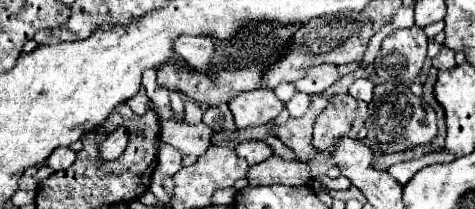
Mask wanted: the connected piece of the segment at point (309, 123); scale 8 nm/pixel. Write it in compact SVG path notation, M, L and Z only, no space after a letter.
M323 94L311 96L311 106L305 116L301 118L289 118L287 124L273 126L275 134L281 138L281 142L291 148L297 158L315 158L315 148L311 144L311 134L313 134L313 124L317 114L327 106L327 98Z

